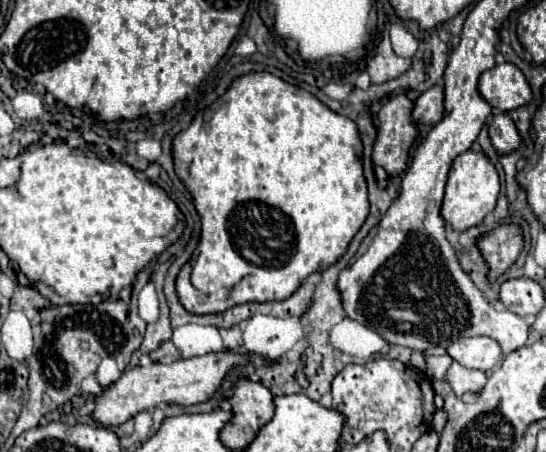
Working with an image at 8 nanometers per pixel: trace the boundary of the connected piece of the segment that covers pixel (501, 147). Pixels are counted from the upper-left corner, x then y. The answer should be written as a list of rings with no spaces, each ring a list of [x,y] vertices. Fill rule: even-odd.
[[[499,114],[489,122],[489,136],[493,146],[503,154],[515,152],[523,140],[515,122],[507,114]]]

